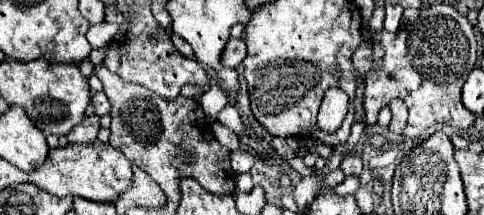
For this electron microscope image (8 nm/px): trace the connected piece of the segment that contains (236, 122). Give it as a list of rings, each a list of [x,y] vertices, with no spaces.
[[[230,104],[218,114],[218,122],[222,122],[224,126],[228,126],[230,130],[234,130],[236,134],[242,134],[244,132],[244,124],[242,124],[240,112],[234,106],[230,106]]]

